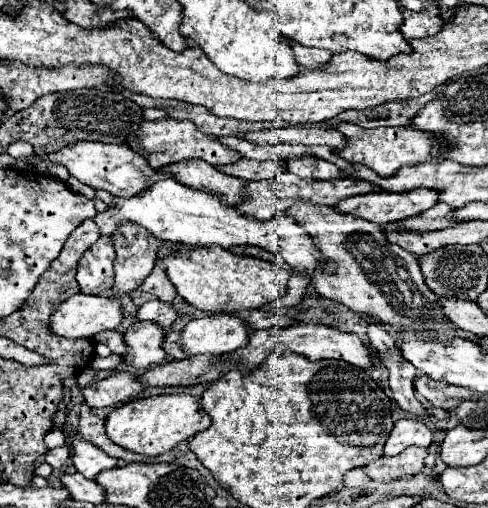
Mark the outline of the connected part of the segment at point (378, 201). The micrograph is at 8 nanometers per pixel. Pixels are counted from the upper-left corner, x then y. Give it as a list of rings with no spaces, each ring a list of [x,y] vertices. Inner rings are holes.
[[[414,189],[406,193],[374,191],[366,195],[356,195],[352,199],[344,199],[342,203],[336,205],[336,209],[372,221],[376,225],[384,225],[418,215],[436,203],[438,203],[438,191],[426,191],[426,189]]]

